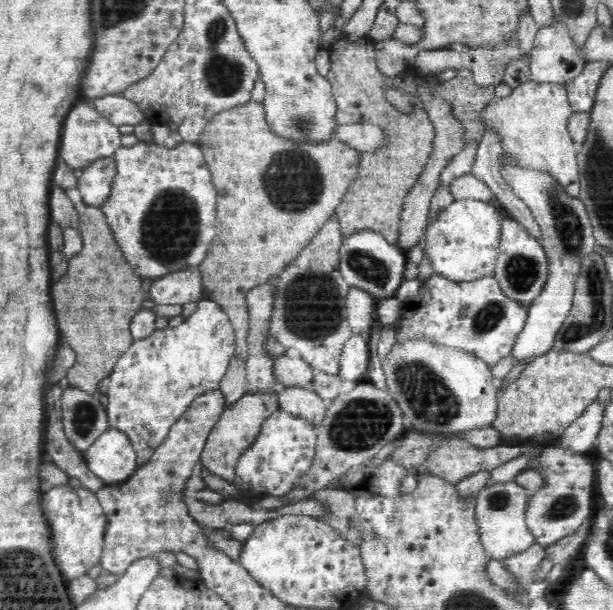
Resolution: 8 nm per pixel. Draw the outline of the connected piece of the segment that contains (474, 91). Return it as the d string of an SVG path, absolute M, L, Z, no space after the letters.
M459 69L459 74L439 86L439 96L452 103L453 114L465 127L465 142L475 140L480 144L487 120L483 112L497 100L496 84L481 87L469 69Z

